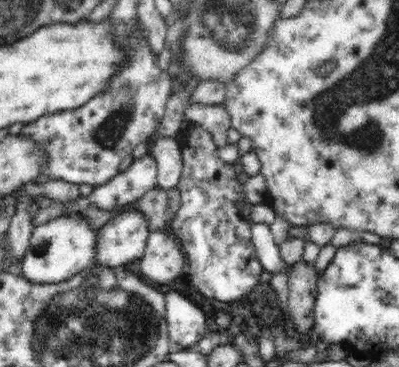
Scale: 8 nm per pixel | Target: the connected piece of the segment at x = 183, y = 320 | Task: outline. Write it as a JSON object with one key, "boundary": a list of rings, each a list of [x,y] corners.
{"boundary":[[[179,293],[165,295],[165,321],[172,342],[191,348],[207,333],[207,314]]]}

